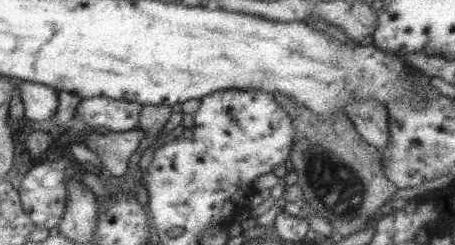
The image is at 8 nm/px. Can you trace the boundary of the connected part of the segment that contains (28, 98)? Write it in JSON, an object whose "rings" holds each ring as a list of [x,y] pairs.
{"rings":[[[23,81],[17,86],[24,116],[35,122],[49,122],[55,116],[58,92],[49,86]]]}

